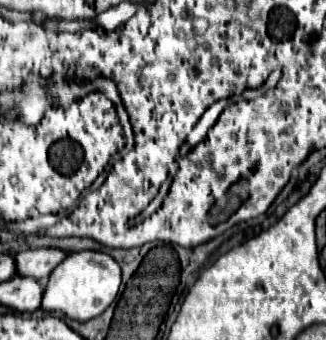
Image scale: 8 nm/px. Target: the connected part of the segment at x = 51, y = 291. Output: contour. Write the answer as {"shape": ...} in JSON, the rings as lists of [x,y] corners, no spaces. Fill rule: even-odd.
{"shape":[[[78,251],[70,253],[52,273],[44,289],[42,307],[46,311],[56,311],[68,315],[76,321],[88,321],[98,317],[118,295],[122,281],[122,269],[108,253],[102,251]]]}

